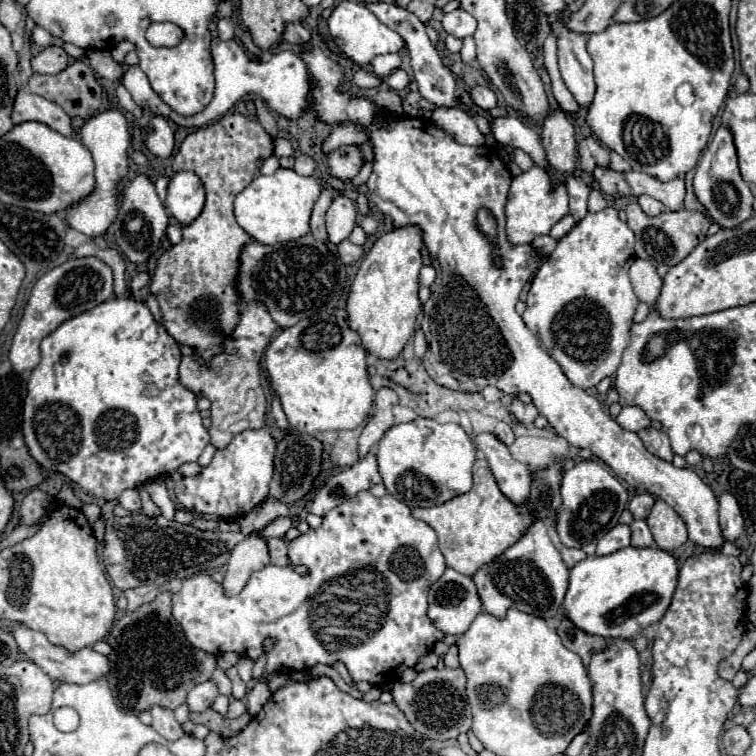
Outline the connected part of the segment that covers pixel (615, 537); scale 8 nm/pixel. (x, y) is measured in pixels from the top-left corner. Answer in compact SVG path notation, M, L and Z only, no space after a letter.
M617 525L597 543L595 555L615 553L615 551L619 551L623 547L629 547L629 541L631 541L631 529L627 525Z

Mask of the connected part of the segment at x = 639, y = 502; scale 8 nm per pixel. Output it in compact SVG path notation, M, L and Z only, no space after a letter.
M649 493L635 495L635 497L629 501L629 511L631 511L633 519L647 519L653 503L655 503L655 497L649 495Z

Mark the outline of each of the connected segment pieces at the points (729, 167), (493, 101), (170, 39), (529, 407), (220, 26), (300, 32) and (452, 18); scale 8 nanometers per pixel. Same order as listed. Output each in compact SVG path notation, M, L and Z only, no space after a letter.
M719 127L713 135L711 143L705 147L697 171L693 177L693 189L697 195L697 201L705 207L705 211L711 215L715 223L719 223L725 229L733 229L741 225L745 219L753 215L753 193L749 185L741 179L739 165L737 165L737 151L733 145L733 135L727 127Z
M477 85L477 87L471 89L469 95L471 95L473 103L475 103L479 109L483 109L483 111L489 111L491 107L497 105L497 97L495 97L495 93L493 93L489 87Z
M168 22L153 23L146 31L146 39L153 47L173 47L183 36L178 26Z
M515 397L513 403L511 403L511 413L513 413L523 425L531 425L533 419L539 415L533 403L527 403L527 405L525 405L525 403L521 403L517 397Z
M219 19L219 23L217 23L217 31L219 31L219 37L221 37L223 41L227 41L227 39L233 39L233 31L235 31L235 27L233 27L231 19Z
M285 23L283 39L295 45L307 45L311 41L311 33L301 23Z
M455 9L451 13L445 13L441 23L443 23L445 33L449 33L453 37L459 37L459 39L475 33L475 19L473 19L473 15L469 15L463 9Z

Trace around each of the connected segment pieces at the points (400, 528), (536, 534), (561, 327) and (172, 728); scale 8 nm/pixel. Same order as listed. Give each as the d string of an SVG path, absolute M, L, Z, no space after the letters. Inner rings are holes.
M369 491L357 493L355 497L347 499L343 505L335 507L333 511L329 511L323 517L321 527L309 529L307 533L303 533L297 539L289 541L287 543L287 551L289 551L289 565L285 565L285 567L277 567L277 565L263 567L261 571L257 571L257 573L251 575L251 579L245 585L245 589L239 595L235 595L235 597L225 597L221 585L217 581L213 581L205 573L199 573L195 577L185 579L181 591L173 593L173 617L183 627L189 643L193 647L203 649L203 651L213 653L213 655L219 655L219 653L225 653L225 651L235 651L239 655L247 655L251 659L257 659L259 657L259 645L263 643L263 639L265 637L275 637L277 643L275 643L275 647L267 655L267 673L275 673L275 671L283 671L283 669L305 671L305 669L315 667L317 663L335 665L337 661L341 661L341 663L345 663L345 667L347 667L353 683L369 681L375 687L383 687L383 685L387 685L391 681L395 683L407 667L415 667L415 663L419 661L419 657L423 657L425 653L429 653L433 649L433 645L437 643L437 639L439 641L443 639L443 633L437 631L437 627L427 617L427 591L429 591L431 583L437 581L443 575L443 571L445 571L445 559L443 559L443 555L441 555L439 547L437 547L437 535L435 535L435 531L427 523L411 517L411 509L405 503L397 501L393 495L387 493L385 497L377 499ZM295 565L305 565L307 567L307 573L305 575L299 575L297 571L293 571Z
M535 517L533 525L527 527L525 535L517 543L513 543L491 563L479 567L471 579L477 585L483 611L487 611L489 615L501 619L505 617L507 609L515 607L519 611L551 621L557 617L557 611L561 611L569 585L569 569L563 563L557 547L551 543L543 519Z
M607 207L599 213L587 213L559 243L549 259L539 267L533 277L533 287L527 295L527 309L523 313L525 325L539 335L541 343L549 355L561 365L567 379L581 387L591 389L603 377L613 377L621 363L621 355L629 345L629 329L633 325L633 315L639 305L637 295L633 293L627 269L629 259L633 257L635 235L623 223L613 207Z
M153 705L151 707L151 715L153 715L153 727L159 735L163 735L165 739L169 741L175 741L179 739L181 735L185 735L185 731L181 729L181 725L177 723L175 715L171 709L165 709L165 707L157 707Z

